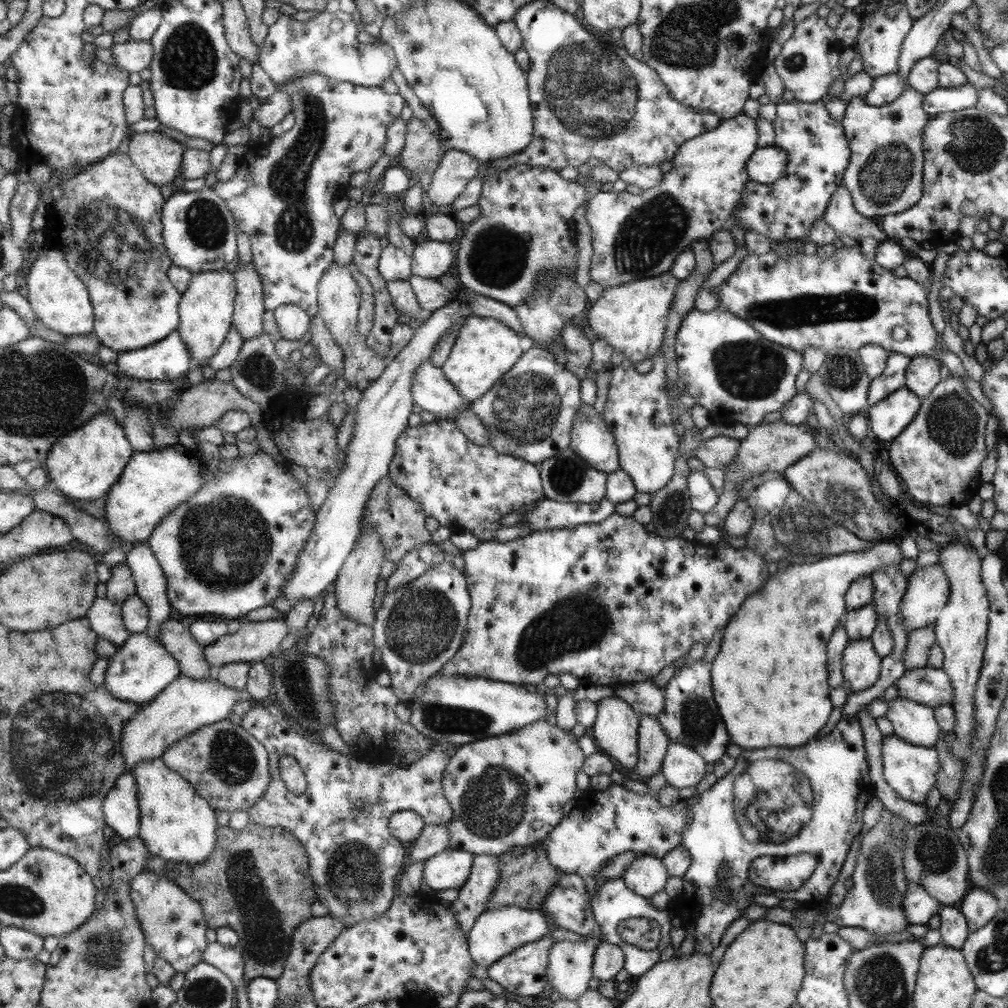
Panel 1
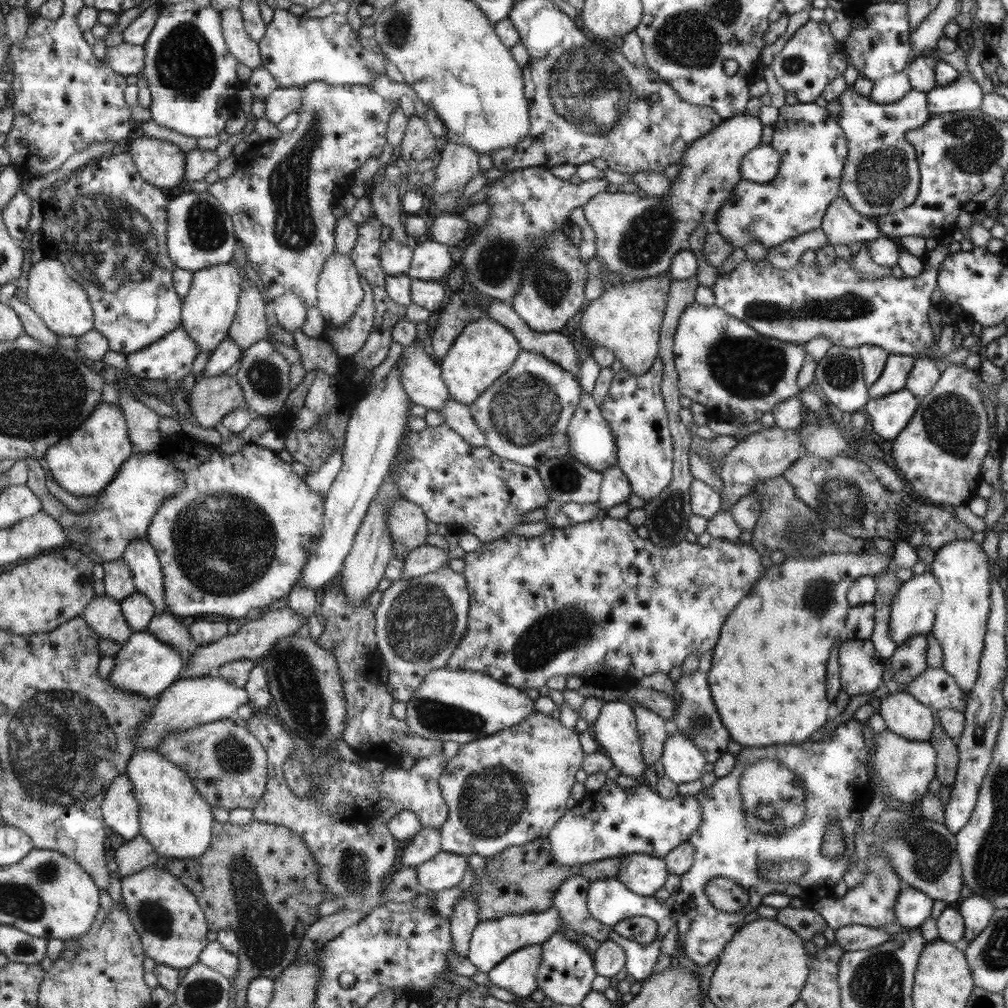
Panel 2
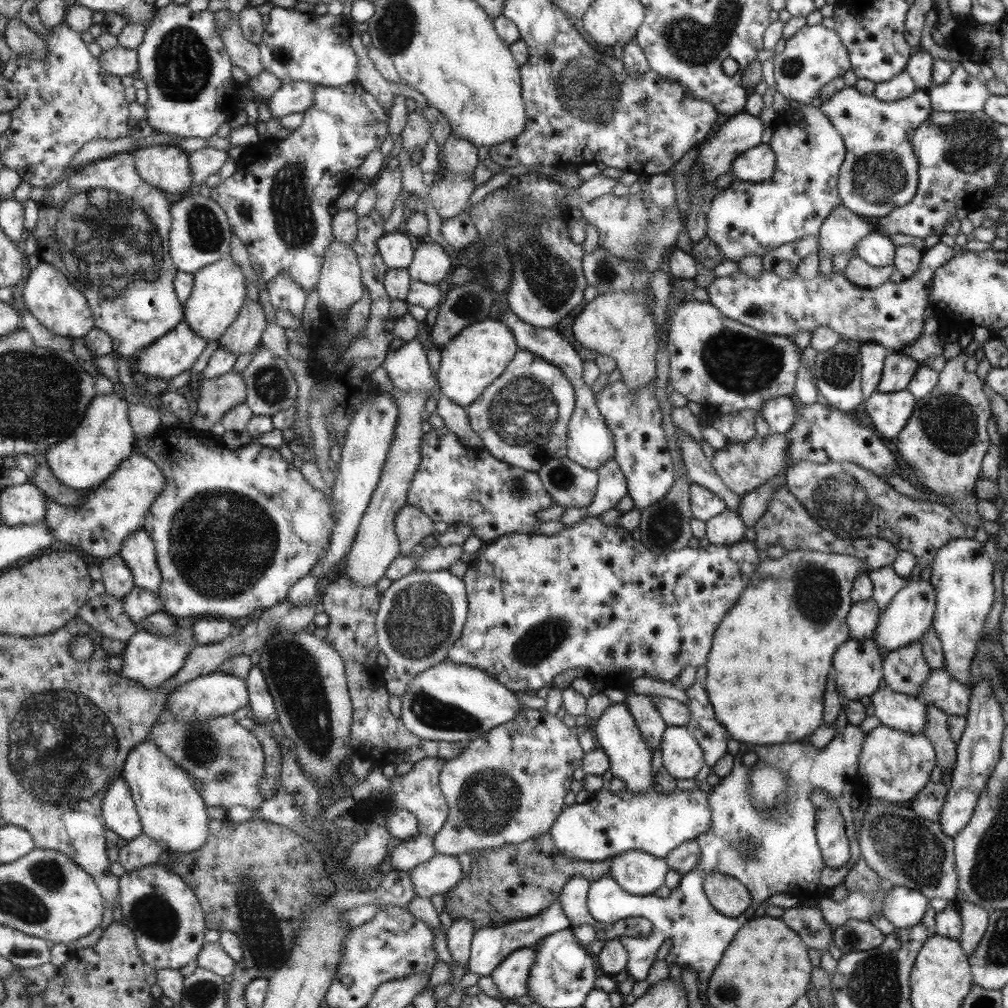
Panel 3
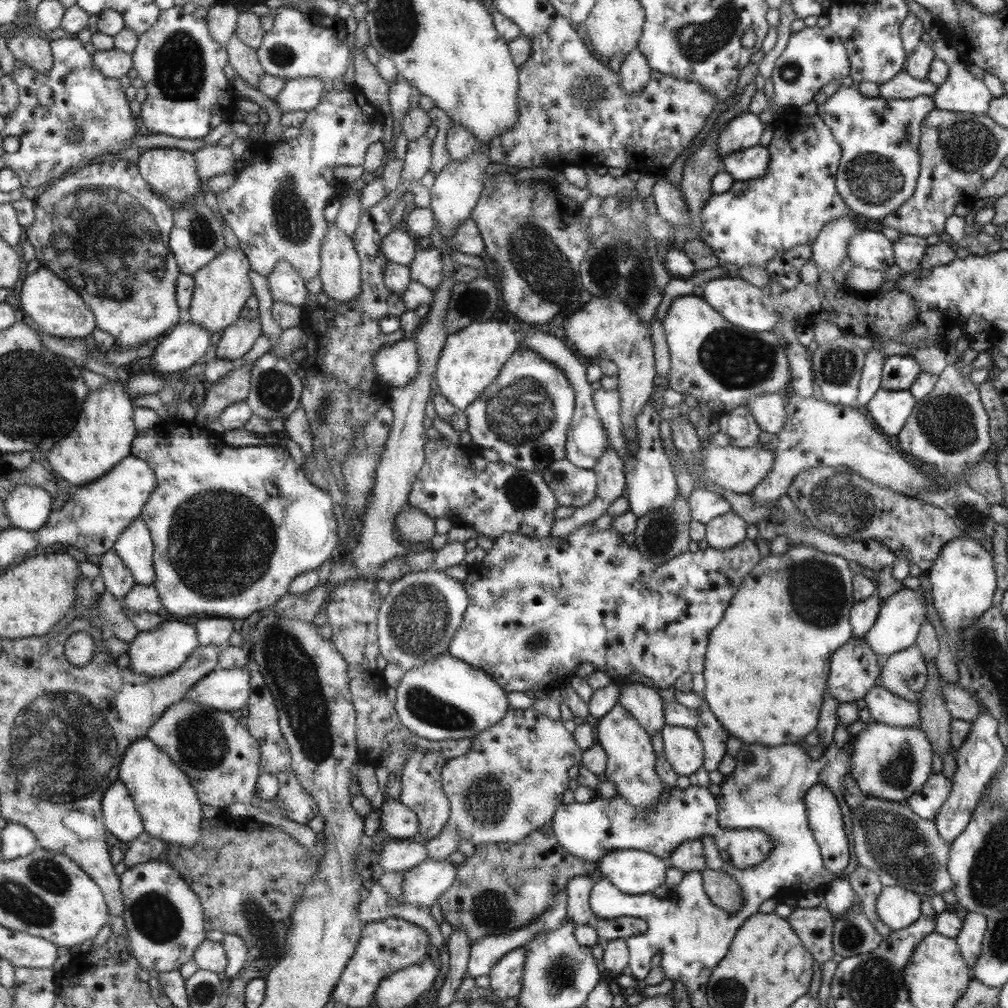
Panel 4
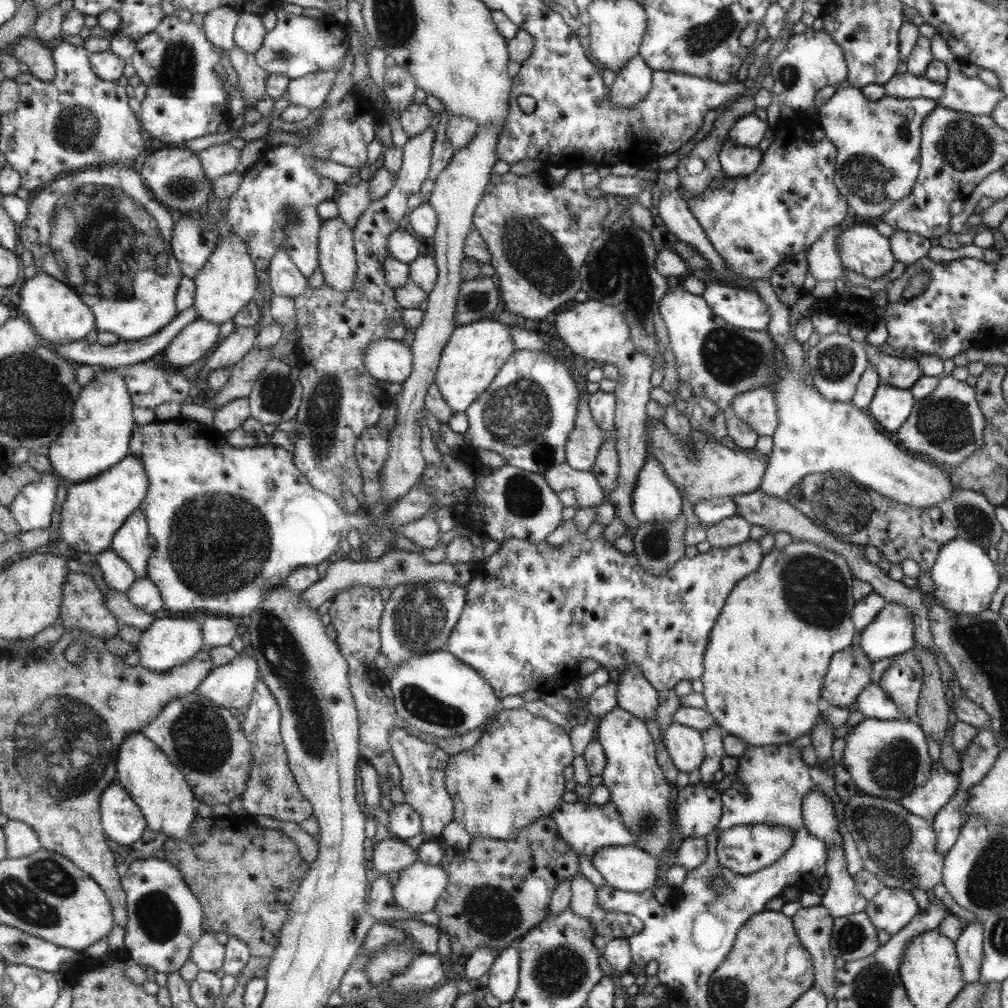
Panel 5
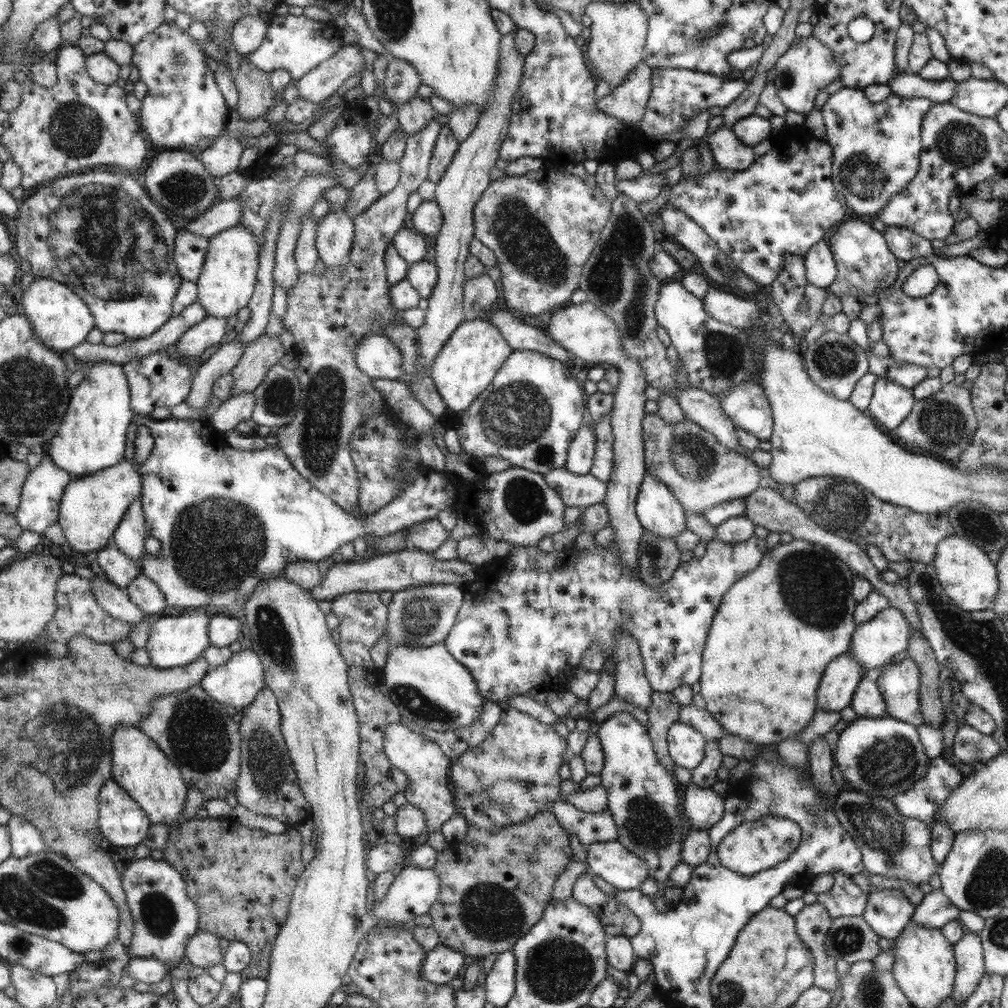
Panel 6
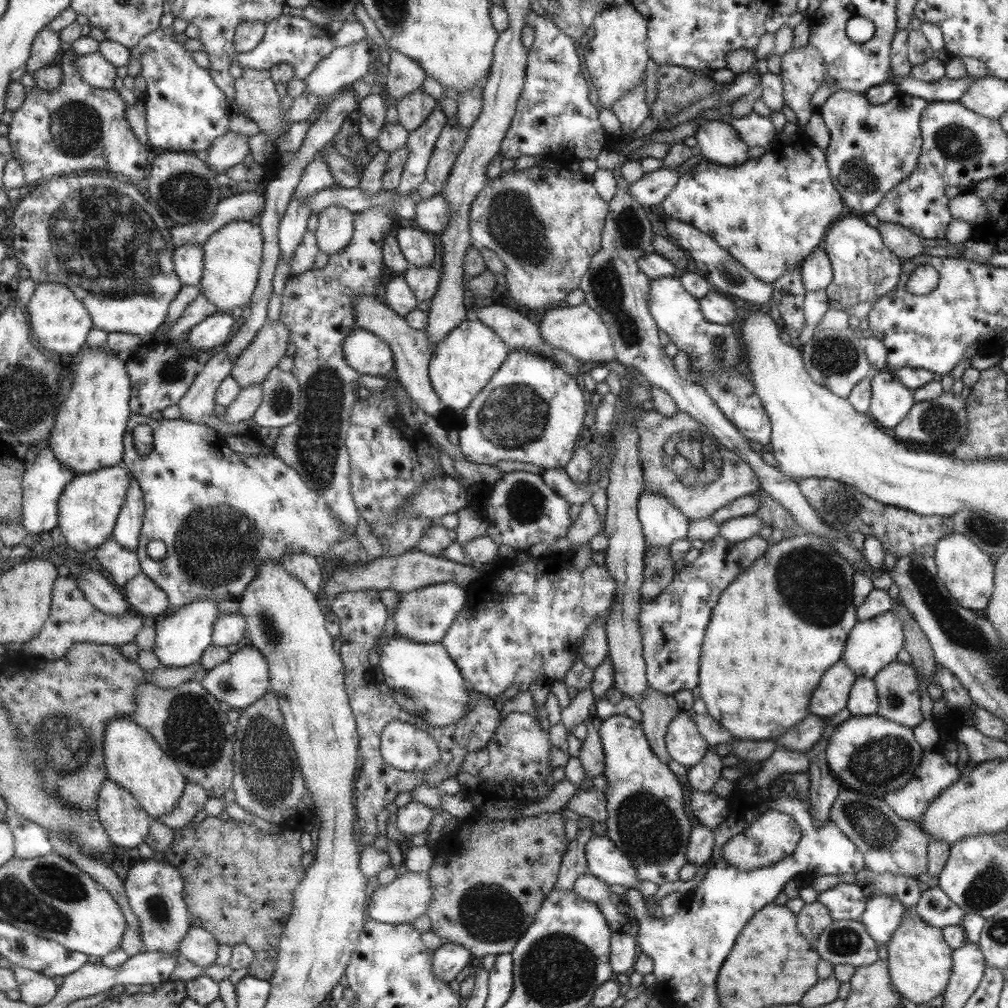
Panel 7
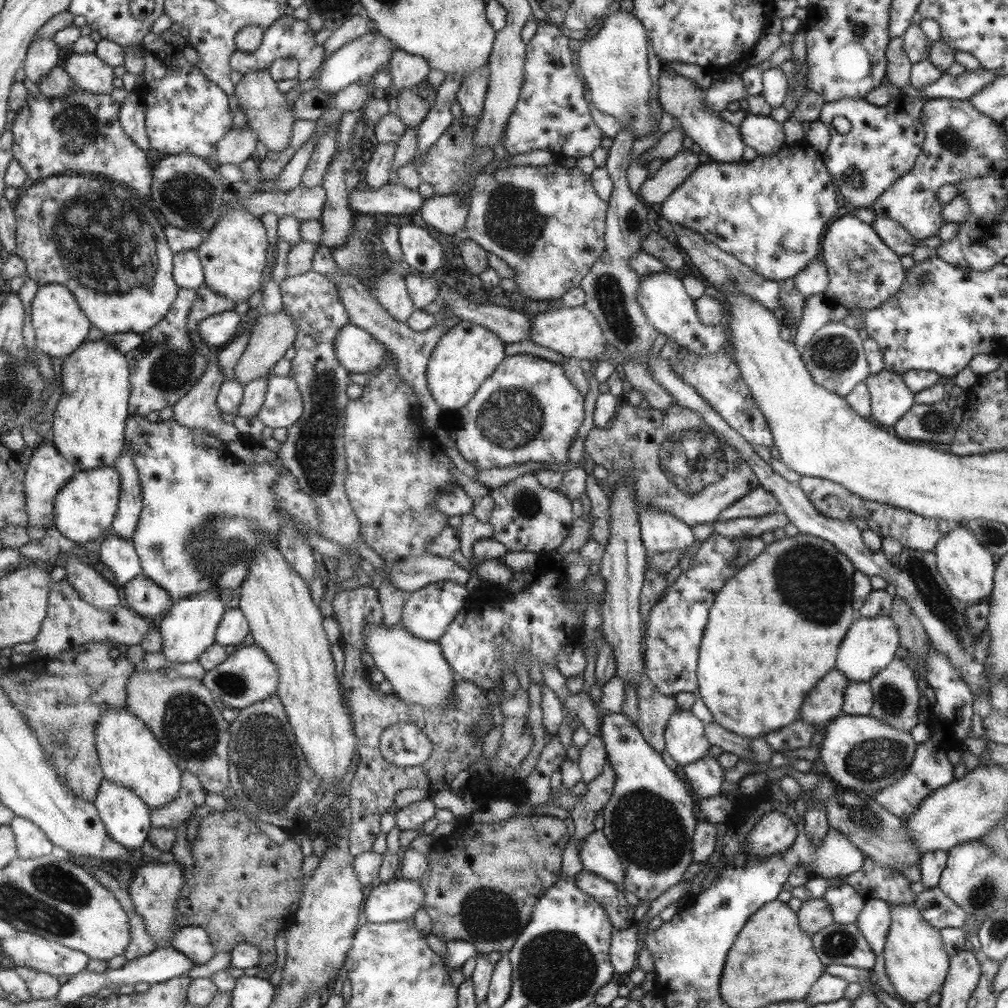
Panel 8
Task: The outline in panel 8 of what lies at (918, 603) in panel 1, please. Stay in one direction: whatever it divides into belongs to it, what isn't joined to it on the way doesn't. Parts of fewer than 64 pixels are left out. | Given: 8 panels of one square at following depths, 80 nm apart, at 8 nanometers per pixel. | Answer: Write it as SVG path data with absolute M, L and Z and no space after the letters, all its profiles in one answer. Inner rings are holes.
M889 615L875 618L859 616L852 625L849 625L848 632L840 642L835 668L845 676L845 679L849 679L849 682L869 682L893 660L900 645L899 640L895 622Z

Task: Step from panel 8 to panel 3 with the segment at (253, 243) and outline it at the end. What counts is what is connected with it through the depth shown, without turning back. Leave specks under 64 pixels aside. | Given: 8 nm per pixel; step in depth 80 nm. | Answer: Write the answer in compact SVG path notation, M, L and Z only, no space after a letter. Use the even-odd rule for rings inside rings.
M233 256L204 266L195 274L194 289L185 306L184 322L196 330L206 341L219 342L227 329L240 318L241 310L245 307L247 298L247 278L243 276L241 266L233 260Z

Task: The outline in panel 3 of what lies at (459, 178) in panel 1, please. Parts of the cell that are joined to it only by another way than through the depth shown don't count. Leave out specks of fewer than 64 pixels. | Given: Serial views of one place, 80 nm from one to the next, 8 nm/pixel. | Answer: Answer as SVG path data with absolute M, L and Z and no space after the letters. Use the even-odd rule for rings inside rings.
M449 135L441 149L445 171L451 174L471 174L477 164L476 146L464 138Z

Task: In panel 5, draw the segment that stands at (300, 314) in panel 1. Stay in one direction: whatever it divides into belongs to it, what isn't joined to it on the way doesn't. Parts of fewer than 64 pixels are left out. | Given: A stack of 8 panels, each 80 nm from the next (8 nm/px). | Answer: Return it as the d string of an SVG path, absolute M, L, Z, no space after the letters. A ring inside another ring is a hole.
M279 250L270 262L270 283L274 294L294 298L309 287L307 277L287 250Z

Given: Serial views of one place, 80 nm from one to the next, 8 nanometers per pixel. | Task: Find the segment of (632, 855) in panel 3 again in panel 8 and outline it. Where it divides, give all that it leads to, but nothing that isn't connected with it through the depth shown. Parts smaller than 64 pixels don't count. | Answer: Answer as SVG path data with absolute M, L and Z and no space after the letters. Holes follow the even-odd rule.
M593 829L576 847L583 870L615 884L623 882L624 865L603 831Z

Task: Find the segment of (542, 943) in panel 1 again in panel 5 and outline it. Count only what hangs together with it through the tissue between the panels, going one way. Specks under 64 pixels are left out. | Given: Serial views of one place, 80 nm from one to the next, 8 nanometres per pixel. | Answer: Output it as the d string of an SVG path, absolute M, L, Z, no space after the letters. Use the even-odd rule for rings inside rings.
M515 946L500 950L492 962L486 987L497 1002L509 1002L515 996L519 982L519 964L519 951Z

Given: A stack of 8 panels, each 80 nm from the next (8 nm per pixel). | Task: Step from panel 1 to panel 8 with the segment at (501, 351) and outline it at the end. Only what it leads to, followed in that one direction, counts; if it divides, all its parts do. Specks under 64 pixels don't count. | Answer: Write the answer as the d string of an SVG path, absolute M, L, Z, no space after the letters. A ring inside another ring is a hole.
M461 320L449 327L430 356L427 369L428 387L435 400L447 410L458 410L467 405L504 360L503 347L502 339L477 323Z

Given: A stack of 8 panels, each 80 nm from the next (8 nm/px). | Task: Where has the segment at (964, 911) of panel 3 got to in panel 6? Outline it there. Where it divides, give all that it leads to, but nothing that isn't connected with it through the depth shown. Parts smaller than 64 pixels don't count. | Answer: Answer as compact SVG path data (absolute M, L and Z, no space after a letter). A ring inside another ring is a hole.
M965 932L961 941L952 945L956 961L951 994L954 1004L960 1004L965 1000L975 990L985 973L980 941L979 937Z

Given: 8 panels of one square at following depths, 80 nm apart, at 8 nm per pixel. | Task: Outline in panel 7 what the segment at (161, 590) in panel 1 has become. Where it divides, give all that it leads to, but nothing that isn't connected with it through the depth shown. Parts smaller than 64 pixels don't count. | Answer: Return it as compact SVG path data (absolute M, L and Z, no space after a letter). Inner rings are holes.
M133 477L128 488L128 497L121 509L112 536L124 547L138 552L140 534L145 522L146 504L140 482Z

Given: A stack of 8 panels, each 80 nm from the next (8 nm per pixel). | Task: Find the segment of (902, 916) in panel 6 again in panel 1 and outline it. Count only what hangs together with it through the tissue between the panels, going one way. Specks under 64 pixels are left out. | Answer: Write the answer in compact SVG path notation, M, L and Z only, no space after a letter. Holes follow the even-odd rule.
M908 884L903 898L903 911L909 924L926 925L929 918L940 909L940 902L918 884Z

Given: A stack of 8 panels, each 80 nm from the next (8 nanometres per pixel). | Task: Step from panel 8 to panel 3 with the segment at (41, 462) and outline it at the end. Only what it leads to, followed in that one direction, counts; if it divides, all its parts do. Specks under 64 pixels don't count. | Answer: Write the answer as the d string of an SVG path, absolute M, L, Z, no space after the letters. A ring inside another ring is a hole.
M32 482L8 486L1 493L1 510L7 526L39 524L47 518L48 495Z

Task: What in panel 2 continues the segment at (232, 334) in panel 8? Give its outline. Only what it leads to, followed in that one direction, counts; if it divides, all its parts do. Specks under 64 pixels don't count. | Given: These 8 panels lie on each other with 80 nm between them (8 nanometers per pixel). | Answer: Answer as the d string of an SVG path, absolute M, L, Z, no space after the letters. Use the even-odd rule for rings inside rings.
M181 326L169 333L167 337L154 342L145 349L127 355L127 365L136 379L151 378L151 380L164 380L168 383L180 383L182 378L193 374L195 358L201 354L199 343Z

